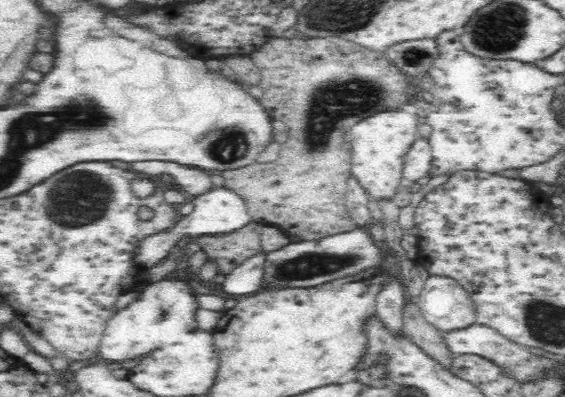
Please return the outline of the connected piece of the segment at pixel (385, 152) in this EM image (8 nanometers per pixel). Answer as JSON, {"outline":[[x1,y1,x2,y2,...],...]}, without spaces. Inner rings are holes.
{"outline":[[390,110,378,116,372,116,364,122,358,122,348,130,348,144,350,144,350,172,354,180,360,184,362,190,368,196,372,206,390,201,392,196,404,186,402,171,403,156,408,152,412,139,418,132,419,116,400,112,400,110]]}

